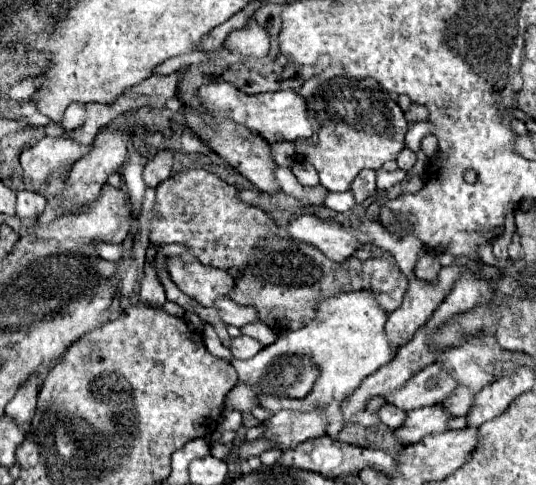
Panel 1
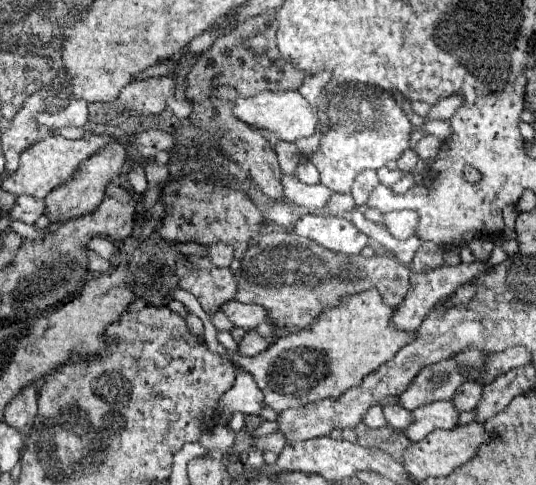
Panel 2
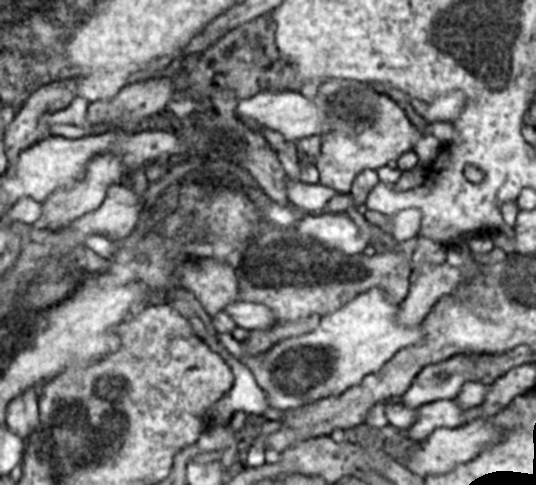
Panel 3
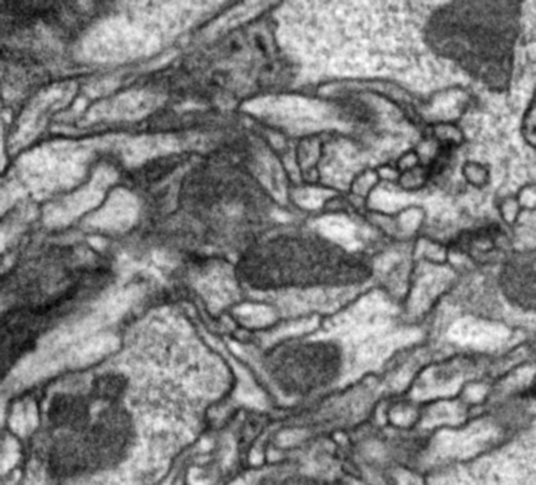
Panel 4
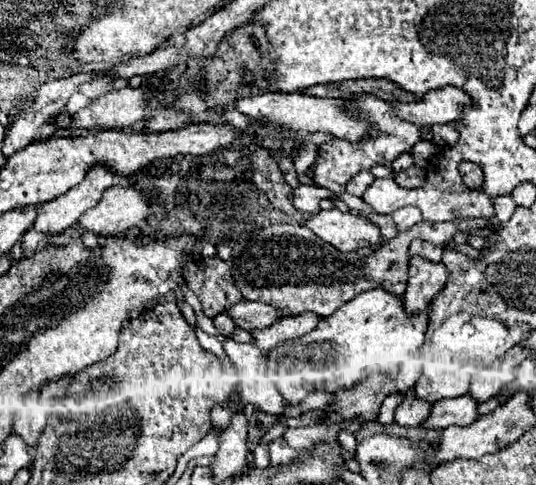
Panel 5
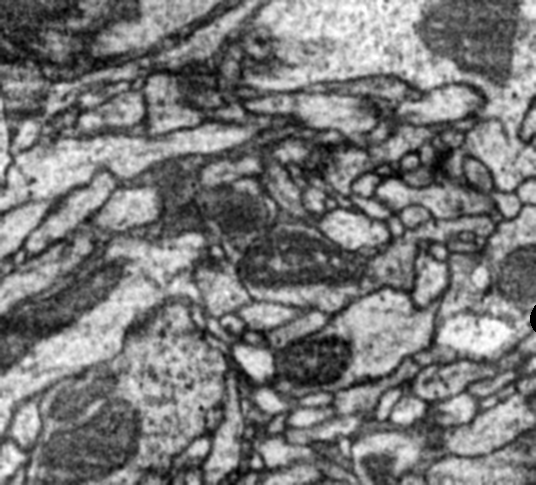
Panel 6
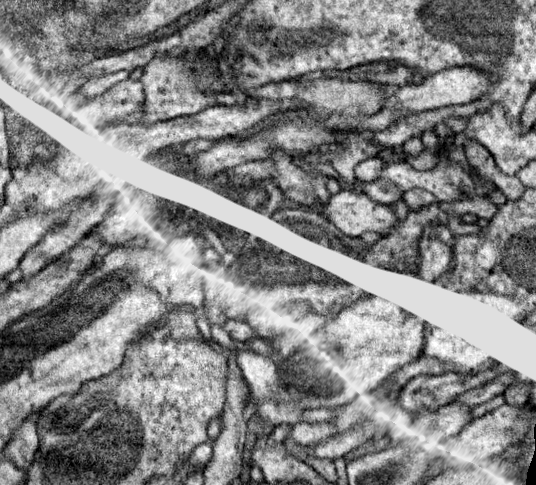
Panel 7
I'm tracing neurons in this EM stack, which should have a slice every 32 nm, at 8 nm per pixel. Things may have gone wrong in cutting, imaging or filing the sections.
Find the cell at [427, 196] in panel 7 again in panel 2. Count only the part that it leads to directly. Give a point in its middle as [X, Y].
[403, 224]

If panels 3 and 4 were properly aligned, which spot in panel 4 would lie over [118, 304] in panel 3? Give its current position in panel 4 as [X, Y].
[118, 304]

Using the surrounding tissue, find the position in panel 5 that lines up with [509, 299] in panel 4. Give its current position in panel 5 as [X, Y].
[504, 299]

